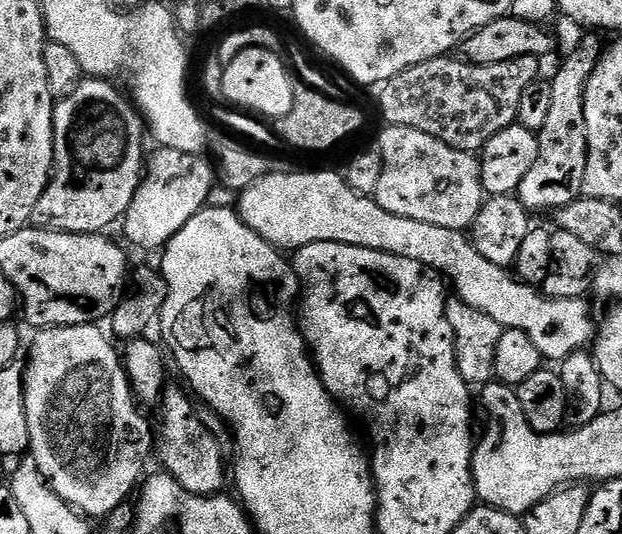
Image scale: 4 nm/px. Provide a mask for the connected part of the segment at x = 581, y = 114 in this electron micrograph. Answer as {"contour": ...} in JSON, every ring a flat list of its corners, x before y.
{"contour":[[589,35,593,36,583,37,578,42,577,49,562,62,561,69,555,74,552,73,553,85,551,90,553,98,551,111,549,117,547,117,547,122,537,133,539,158,535,158,535,166,531,166,527,178,523,178,523,182,519,182,515,193,517,199,523,202,523,206,530,210,536,210,536,208,550,208,550,210,566,208,571,202,582,199,583,174,587,174,587,154,589,153,587,126,585,125,585,91,587,90,587,82,603,55,603,44,601,48,601,40,597,37,600,35]]}

